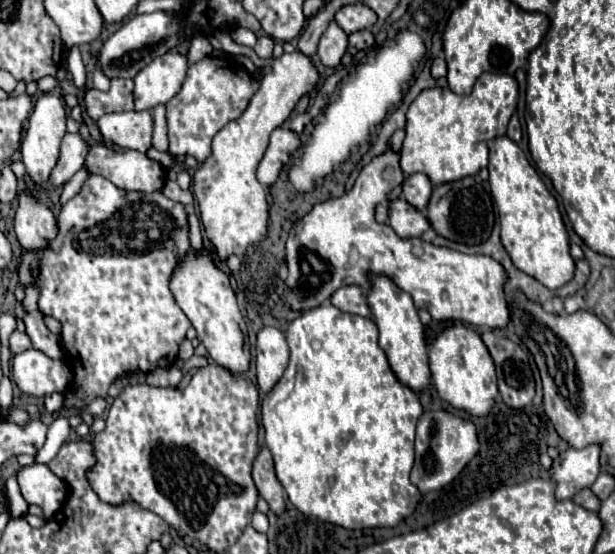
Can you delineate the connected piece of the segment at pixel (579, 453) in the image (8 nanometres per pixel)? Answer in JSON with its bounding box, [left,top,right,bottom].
[549,447,599,499]

